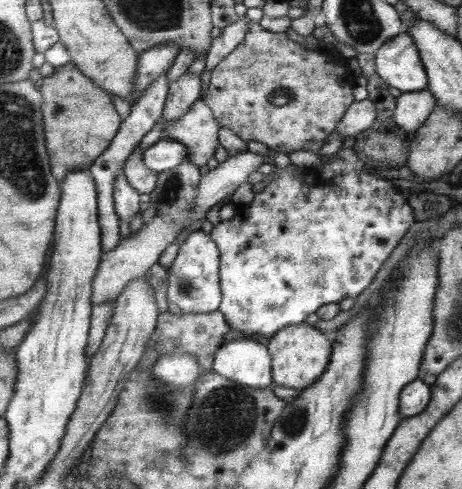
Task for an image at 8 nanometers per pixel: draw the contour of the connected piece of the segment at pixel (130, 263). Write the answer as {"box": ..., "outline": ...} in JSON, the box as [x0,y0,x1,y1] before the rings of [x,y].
{"box":[89,215,183,304],"outline":[[[155,215],[151,221],[141,225],[135,233],[129,233],[125,237],[120,237],[117,248],[101,253],[101,262],[95,269],[95,275],[91,279],[91,295],[89,302],[91,304],[109,303],[117,298],[127,282],[131,282],[131,278],[139,278],[143,276],[150,266],[157,262],[157,258],[161,256],[161,252],[175,240],[175,236],[179,234],[183,228],[183,223],[173,223],[163,217]]]}

